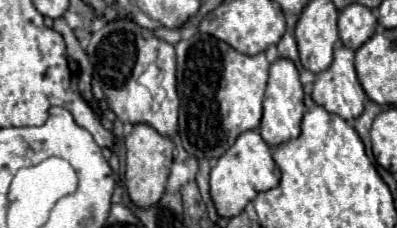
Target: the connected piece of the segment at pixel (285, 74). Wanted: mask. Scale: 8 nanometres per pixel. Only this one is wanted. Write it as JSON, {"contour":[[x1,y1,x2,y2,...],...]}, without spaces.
{"contour":[[278,59,276,63,270,65,270,79,266,85,262,105,264,105,264,115,260,123,260,135,272,149,300,135,300,121,304,115,304,91,298,71,290,59]]}

